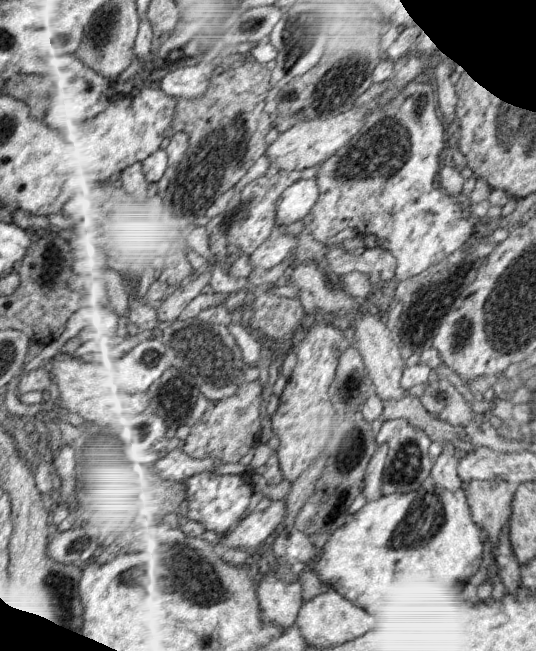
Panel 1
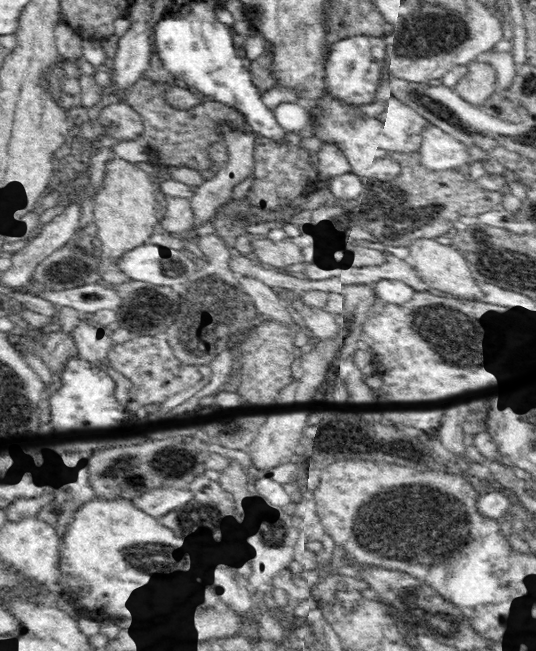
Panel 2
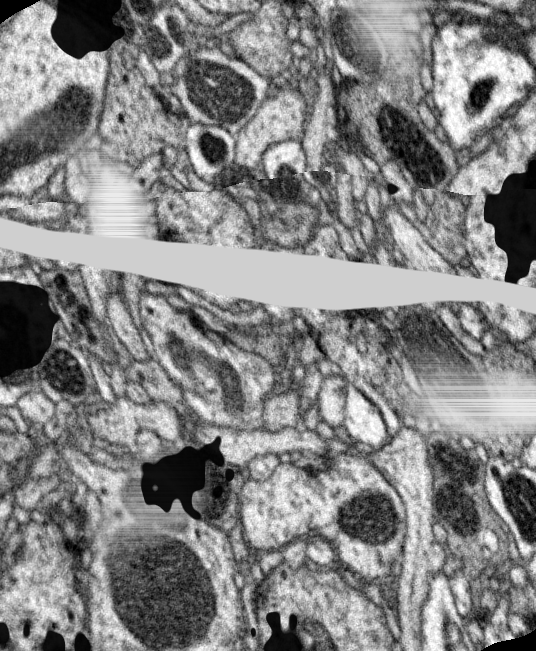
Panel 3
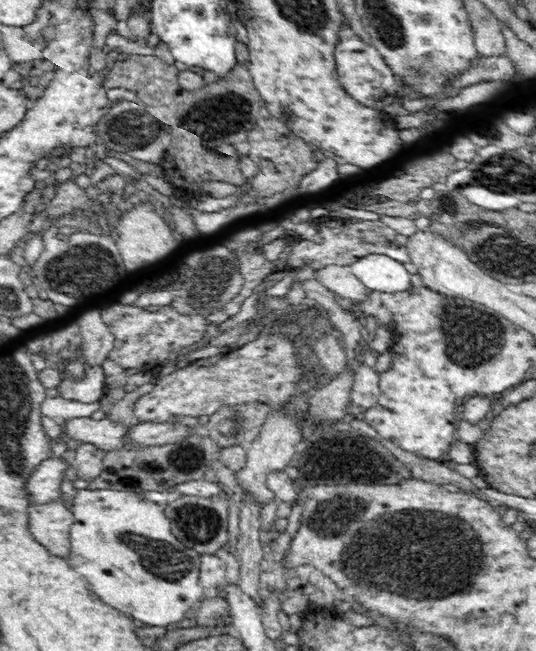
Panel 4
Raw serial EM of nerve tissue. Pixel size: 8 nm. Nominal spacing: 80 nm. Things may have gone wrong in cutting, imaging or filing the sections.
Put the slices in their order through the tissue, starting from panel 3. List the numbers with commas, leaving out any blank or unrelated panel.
3, 4, 1, 2

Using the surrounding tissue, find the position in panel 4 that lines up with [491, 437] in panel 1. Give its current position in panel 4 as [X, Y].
[266, 600]

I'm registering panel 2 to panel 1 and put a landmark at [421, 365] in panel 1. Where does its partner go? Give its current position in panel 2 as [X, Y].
[286, 494]

